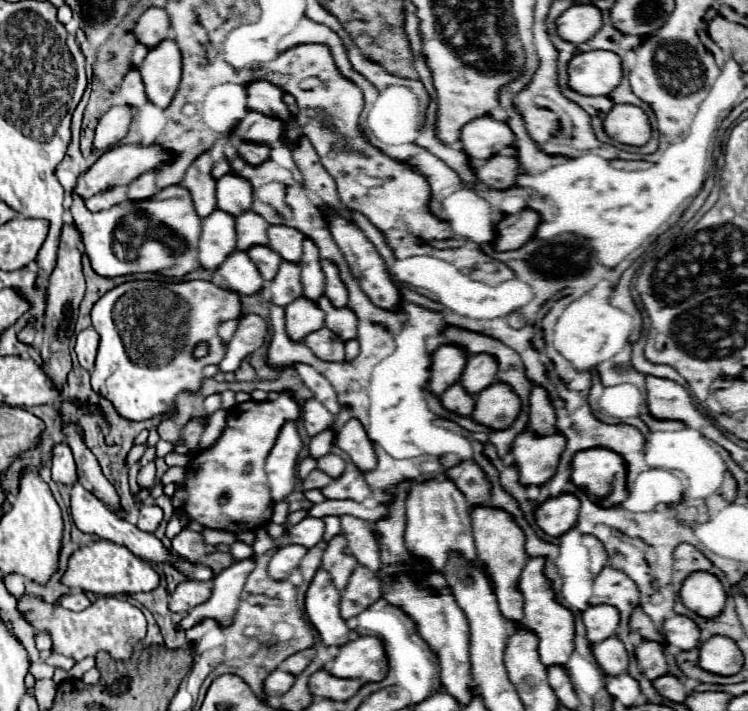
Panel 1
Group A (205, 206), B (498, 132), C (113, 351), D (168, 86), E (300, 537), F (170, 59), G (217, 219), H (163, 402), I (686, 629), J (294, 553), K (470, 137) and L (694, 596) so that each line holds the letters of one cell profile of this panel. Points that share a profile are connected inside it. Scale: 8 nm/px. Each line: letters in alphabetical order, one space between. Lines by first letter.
A
B K
C H
D F
E
G
I
J
L

